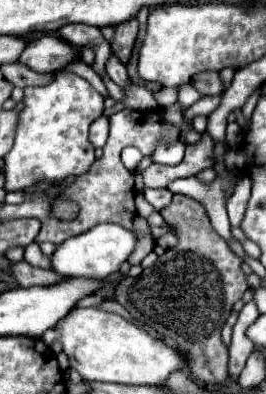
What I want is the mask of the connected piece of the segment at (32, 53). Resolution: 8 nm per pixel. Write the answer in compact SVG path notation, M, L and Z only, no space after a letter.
M41 36L39 40L31 40L27 44L27 50L23 50L19 62L35 72L55 72L73 58L73 48L65 40L57 36Z

